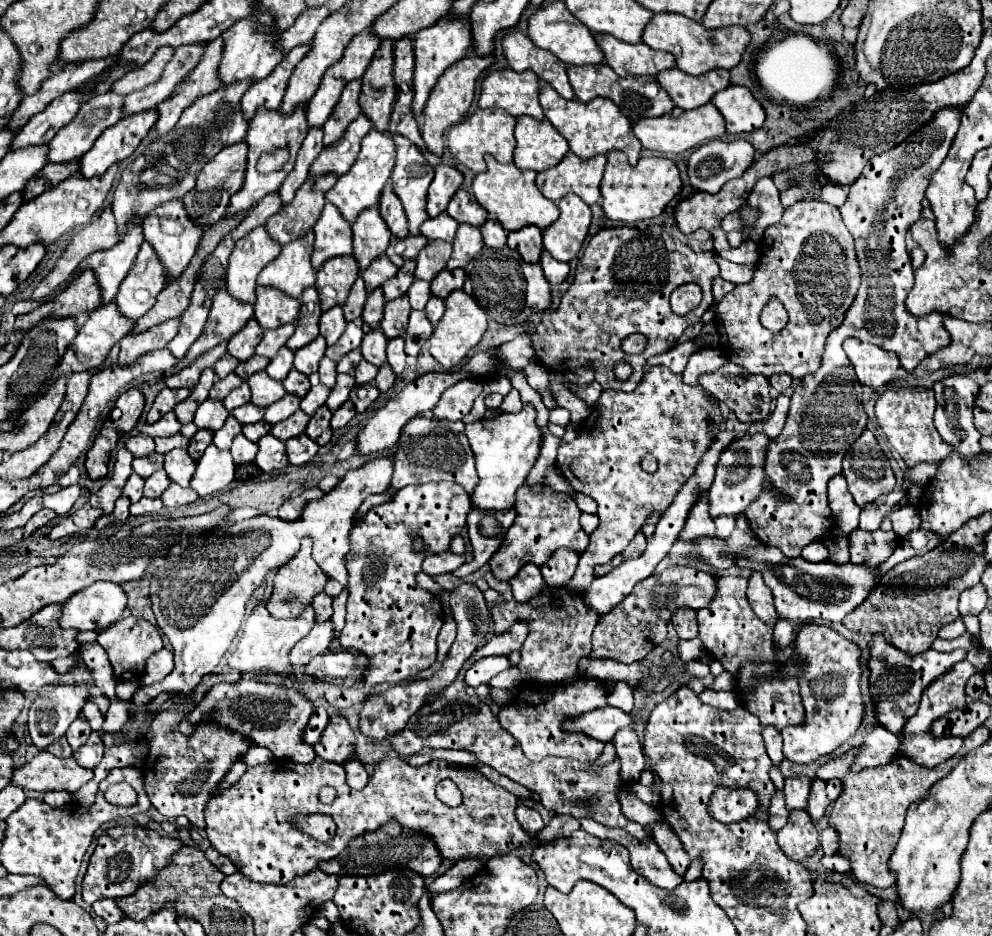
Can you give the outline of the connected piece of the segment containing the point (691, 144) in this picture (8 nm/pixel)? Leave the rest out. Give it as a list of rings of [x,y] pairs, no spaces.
[[[704,104],[704,106],[694,108],[694,110],[680,110],[680,108],[676,108],[676,112],[664,114],[660,118],[642,118],[634,126],[634,134],[640,140],[640,144],[644,148],[648,148],[648,150],[680,154],[680,152],[698,148],[704,140],[722,138],[726,134],[726,128],[724,128],[724,118],[714,108],[714,104]]]

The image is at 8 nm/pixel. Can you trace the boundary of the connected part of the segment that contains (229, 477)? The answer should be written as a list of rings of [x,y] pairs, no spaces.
[[[210,444],[210,448],[198,460],[198,468],[196,468],[196,474],[190,482],[190,486],[200,496],[210,496],[232,484],[234,470],[236,470],[236,466],[232,462],[230,452],[220,450],[214,444]]]

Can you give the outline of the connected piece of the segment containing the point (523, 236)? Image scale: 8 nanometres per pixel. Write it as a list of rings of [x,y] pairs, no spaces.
[[[526,226],[522,230],[516,230],[508,234],[508,246],[514,248],[524,260],[538,262],[542,252],[542,230],[536,226]]]

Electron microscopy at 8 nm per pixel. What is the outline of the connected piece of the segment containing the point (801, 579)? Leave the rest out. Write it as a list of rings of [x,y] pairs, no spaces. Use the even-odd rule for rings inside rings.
[[[760,544],[758,548],[746,548],[742,558],[738,558],[738,566],[750,568],[762,574],[766,586],[772,590],[774,606],[782,620],[774,628],[776,648],[786,648],[792,644],[794,626],[798,620],[812,618],[816,622],[842,622],[846,614],[850,614],[860,602],[868,598],[872,588],[882,584],[882,576],[878,568],[864,568],[864,564],[832,564],[832,560],[808,562],[804,558],[786,558],[778,548]]]

